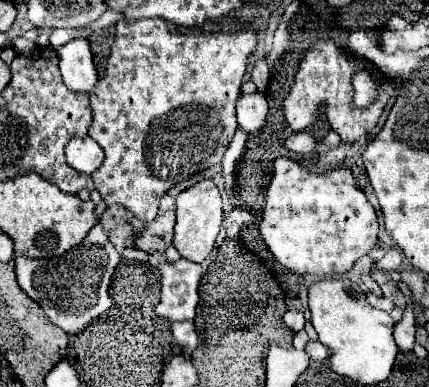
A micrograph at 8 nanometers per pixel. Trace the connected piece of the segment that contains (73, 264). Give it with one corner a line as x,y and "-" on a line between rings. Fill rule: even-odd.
98,223
90,229
86,239
78,247
66,251
58,259
16,257
16,279
22,291
42,307
48,319
60,329
64,329
68,335
72,335
86,329
100,315
100,311
96,309
104,309
104,305
108,305
108,281
122,261
124,259
116,253
110,239
104,235
104,229
-
54,313
58,313
58,321
54,321

